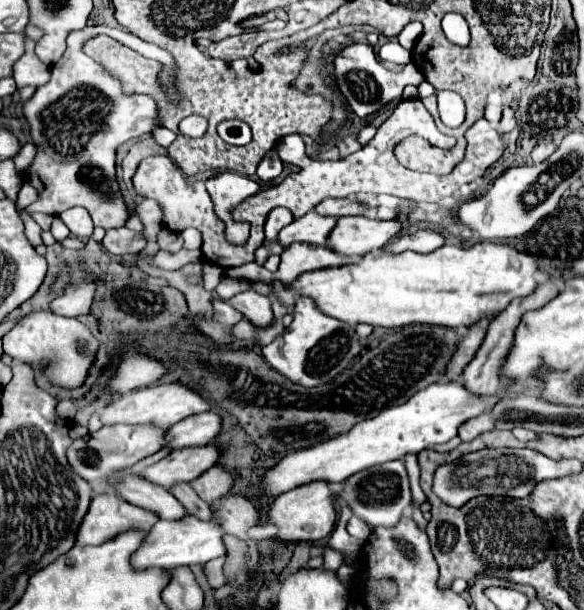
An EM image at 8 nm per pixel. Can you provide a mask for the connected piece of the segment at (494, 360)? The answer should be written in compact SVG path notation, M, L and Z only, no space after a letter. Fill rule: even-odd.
M549 281L549 283L541 283L531 295L527 295L527 297L523 297L523 299L513 299L513 301L507 305L507 309L501 311L501 313L493 319L493 323L487 327L487 337L485 337L483 345L479 347L477 355L473 357L473 361L463 369L463 375L461 375L461 377L463 377L463 387L467 387L467 391L471 391L473 395L487 395L487 397L491 397L491 395L495 395L495 393L499 391L499 387L501 387L499 369L501 369L501 365L503 365L505 355L507 355L509 349L511 349L513 333L515 333L515 327L517 327L519 321L521 321L521 315L523 315L525 311L533 311L533 309L543 307L543 305L549 303L555 295L557 295L555 283L551 283L551 281Z

